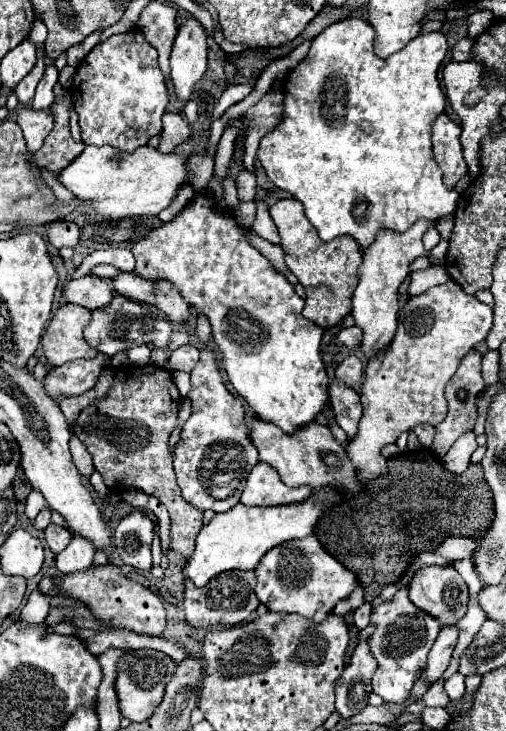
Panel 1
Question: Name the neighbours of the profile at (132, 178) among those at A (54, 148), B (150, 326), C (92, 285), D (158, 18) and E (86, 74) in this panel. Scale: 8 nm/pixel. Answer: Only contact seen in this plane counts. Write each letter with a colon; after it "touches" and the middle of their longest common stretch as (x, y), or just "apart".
A: touches (71, 161)
B: apart
C: apart
D: apart
E: touches (116, 147)

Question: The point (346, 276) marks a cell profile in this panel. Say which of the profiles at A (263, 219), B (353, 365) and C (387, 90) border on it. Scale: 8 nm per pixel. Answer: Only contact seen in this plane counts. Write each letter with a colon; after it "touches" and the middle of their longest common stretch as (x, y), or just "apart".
A: touches (275, 225)
B: apart
C: touches (317, 231)

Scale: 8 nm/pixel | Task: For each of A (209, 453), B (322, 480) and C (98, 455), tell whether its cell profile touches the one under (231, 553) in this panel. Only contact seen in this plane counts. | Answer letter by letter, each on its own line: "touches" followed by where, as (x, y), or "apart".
A: touches (229, 509)
B: touches (330, 485)
C: touches (195, 545)

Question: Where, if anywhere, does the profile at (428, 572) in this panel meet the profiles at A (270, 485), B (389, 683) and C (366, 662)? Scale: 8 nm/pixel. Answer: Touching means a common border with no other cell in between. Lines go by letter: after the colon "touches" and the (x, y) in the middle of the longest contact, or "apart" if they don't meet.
A: apart
B: touches (423, 610)
C: apart

